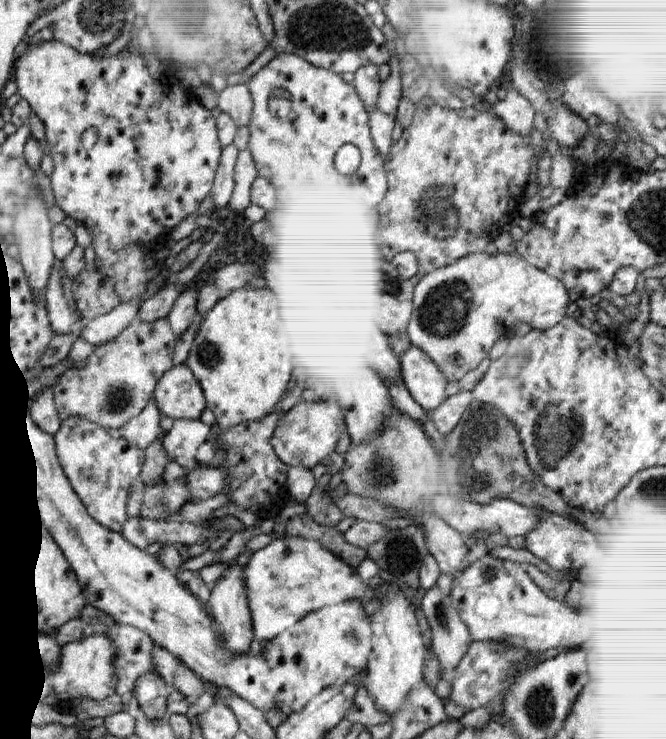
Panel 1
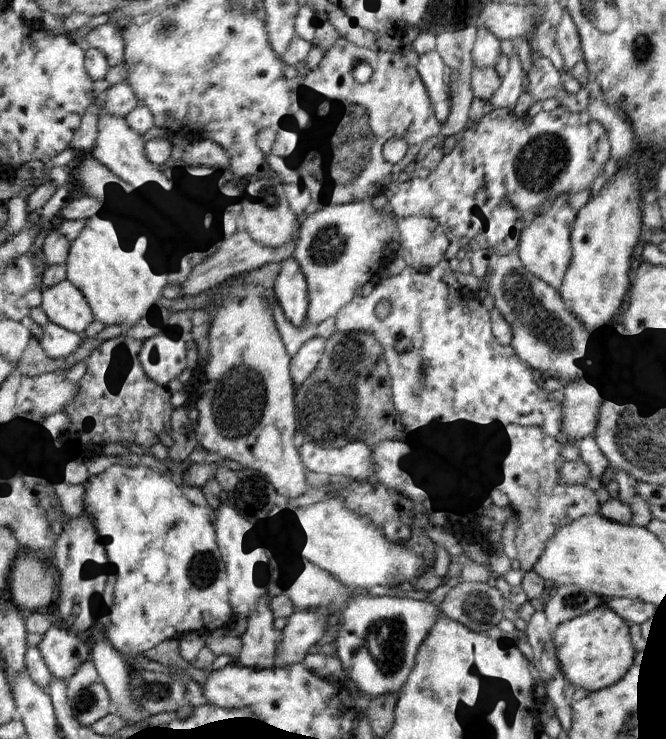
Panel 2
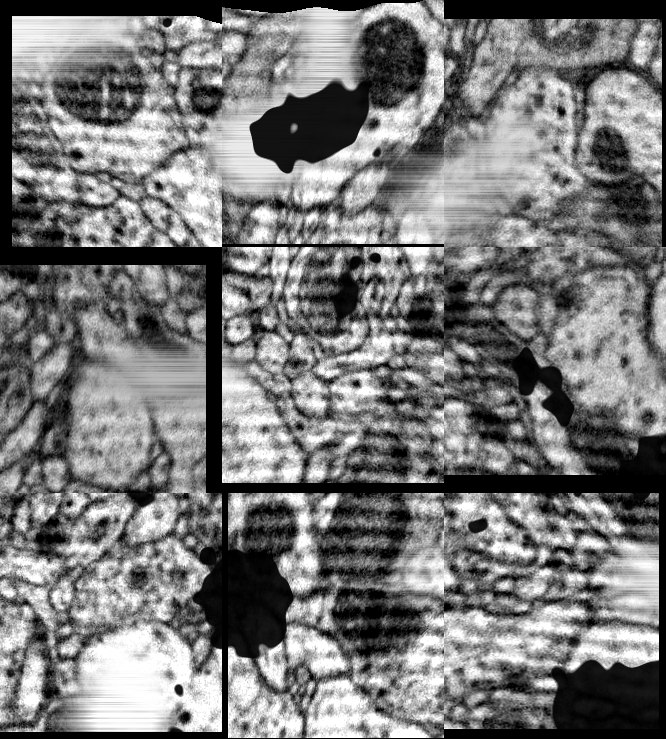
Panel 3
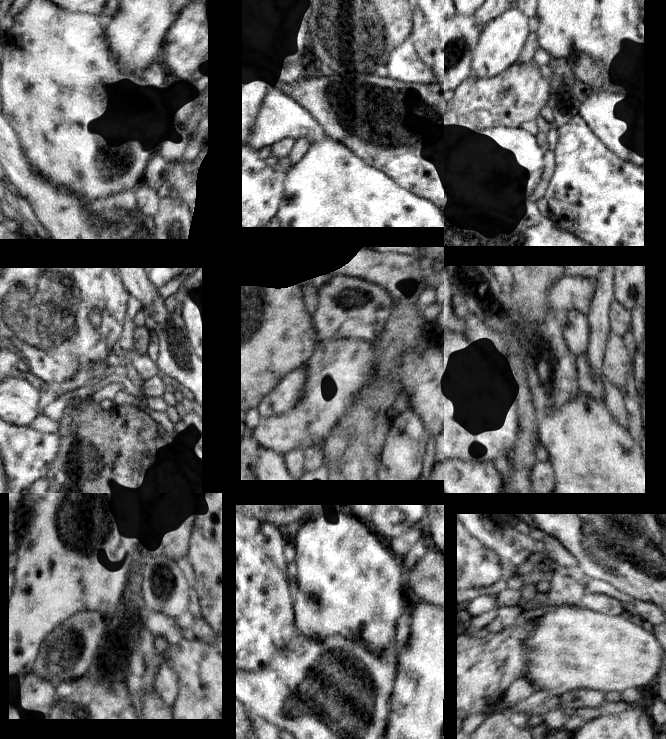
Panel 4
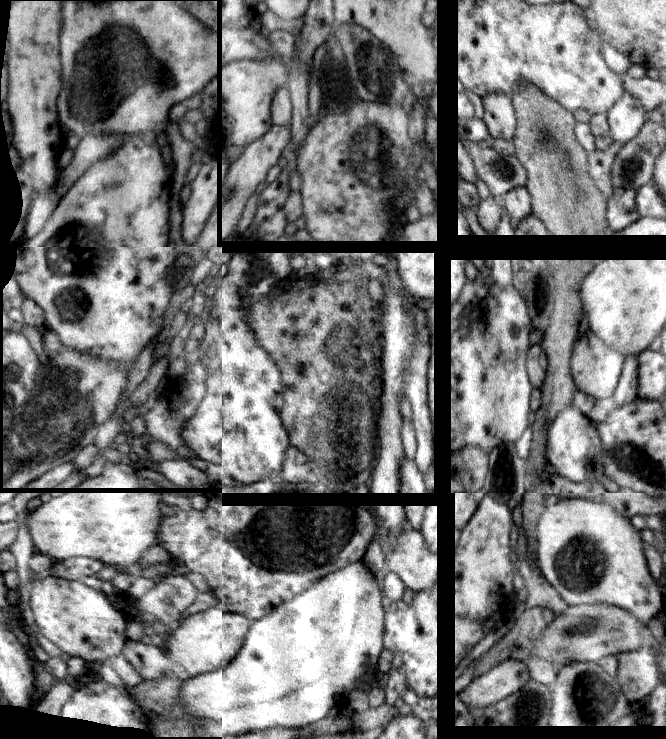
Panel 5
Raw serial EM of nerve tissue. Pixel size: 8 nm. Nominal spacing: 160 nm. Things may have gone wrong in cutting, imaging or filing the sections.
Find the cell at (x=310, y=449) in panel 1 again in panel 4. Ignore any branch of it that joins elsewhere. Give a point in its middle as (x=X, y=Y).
(x=504, y=38)

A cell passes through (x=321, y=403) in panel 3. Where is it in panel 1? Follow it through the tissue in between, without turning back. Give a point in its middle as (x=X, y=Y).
(x=426, y=382)

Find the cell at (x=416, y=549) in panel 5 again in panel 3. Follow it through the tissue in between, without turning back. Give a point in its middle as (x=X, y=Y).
(x=324, y=659)

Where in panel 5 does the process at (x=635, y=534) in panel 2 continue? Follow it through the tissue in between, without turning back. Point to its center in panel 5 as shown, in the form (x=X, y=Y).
(x=104, y=522)

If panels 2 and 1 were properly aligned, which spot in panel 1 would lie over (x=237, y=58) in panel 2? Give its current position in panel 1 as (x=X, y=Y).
(x=329, y=140)

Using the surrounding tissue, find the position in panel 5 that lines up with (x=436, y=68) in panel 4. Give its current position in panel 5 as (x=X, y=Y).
(x=241, y=467)

